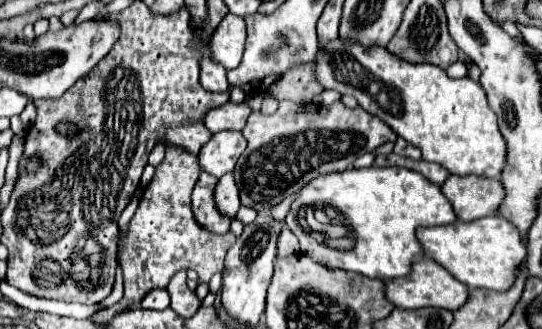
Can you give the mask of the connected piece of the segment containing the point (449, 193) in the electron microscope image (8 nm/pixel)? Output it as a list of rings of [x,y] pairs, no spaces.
[[[450,174],[440,188],[450,200],[456,218],[464,222],[496,214],[504,198],[504,188],[500,186],[498,178]]]

